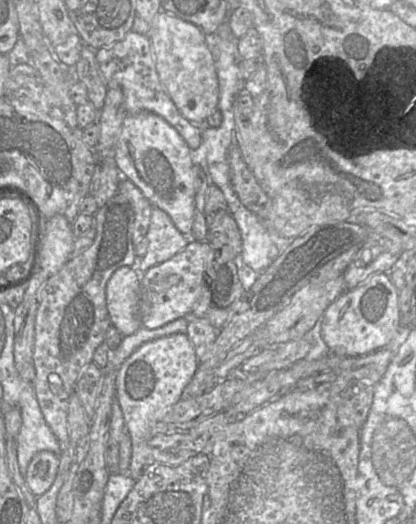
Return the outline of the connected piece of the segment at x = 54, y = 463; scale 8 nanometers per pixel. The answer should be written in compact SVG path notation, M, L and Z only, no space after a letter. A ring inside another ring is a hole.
M49 451L37 453L30 461L24 480L36 497L52 486L59 468L59 456Z

